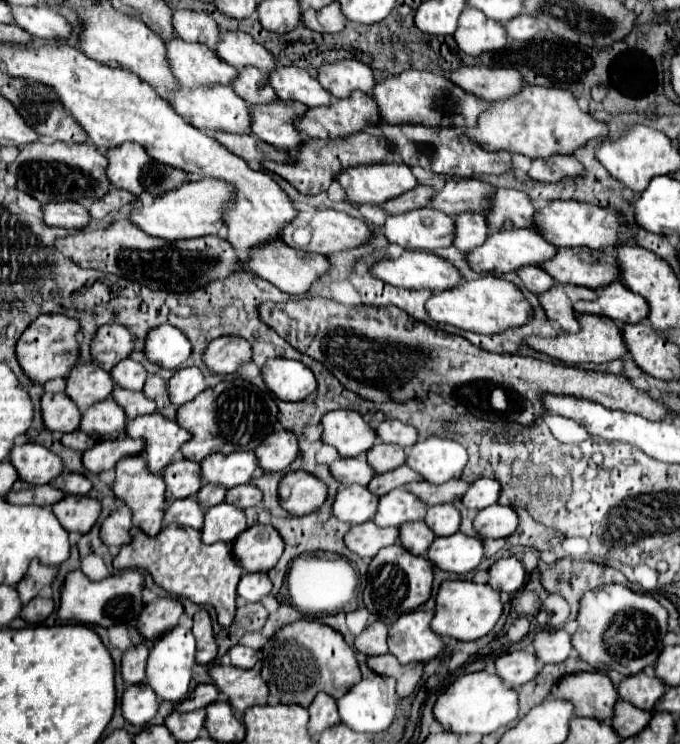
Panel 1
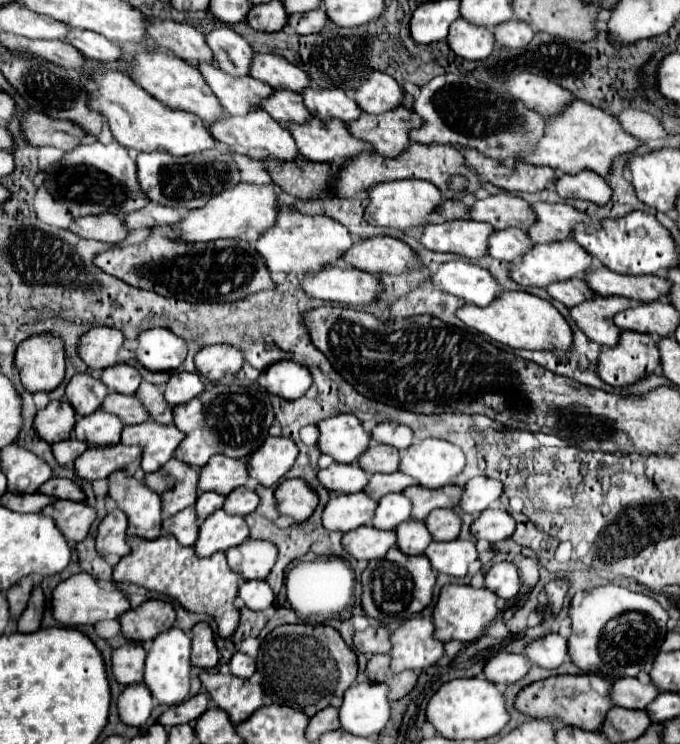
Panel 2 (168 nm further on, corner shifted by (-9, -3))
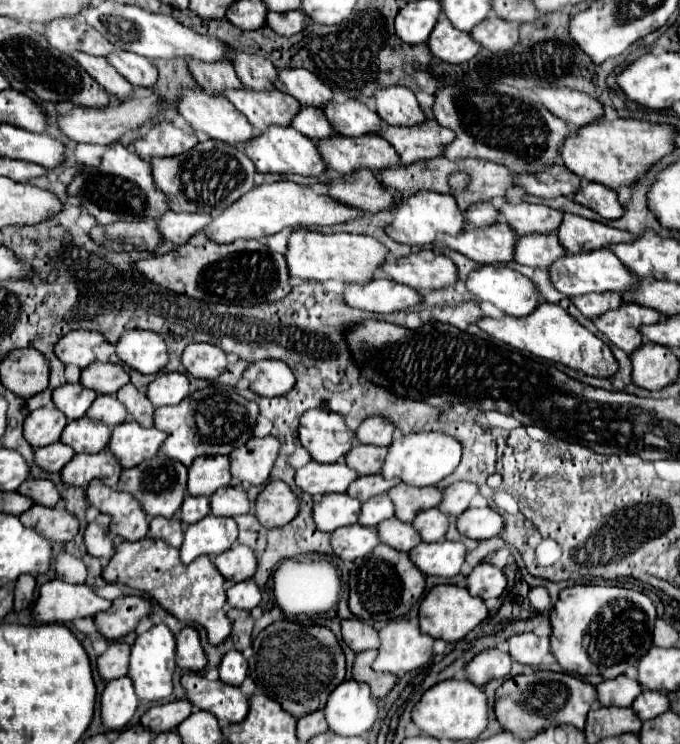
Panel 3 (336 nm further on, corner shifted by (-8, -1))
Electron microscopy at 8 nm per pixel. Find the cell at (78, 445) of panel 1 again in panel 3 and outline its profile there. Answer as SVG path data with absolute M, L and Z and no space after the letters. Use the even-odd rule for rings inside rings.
M55 442L49 446L43 446L35 452L35 462L47 470L47 472L61 472L63 466L73 458L73 448L63 444L63 442Z

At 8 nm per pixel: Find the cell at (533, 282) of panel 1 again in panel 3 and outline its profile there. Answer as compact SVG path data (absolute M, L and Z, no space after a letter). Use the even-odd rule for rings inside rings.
M605 292L605 294L583 294L583 296L573 296L571 302L581 310L583 316L587 318L595 318L611 308L617 308L621 306L621 296L617 292Z

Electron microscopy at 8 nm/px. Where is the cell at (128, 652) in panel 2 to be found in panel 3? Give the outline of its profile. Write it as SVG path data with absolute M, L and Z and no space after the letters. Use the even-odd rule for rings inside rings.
M111 642L107 652L97 658L97 670L103 680L115 680L129 672L129 654L131 646L125 642Z

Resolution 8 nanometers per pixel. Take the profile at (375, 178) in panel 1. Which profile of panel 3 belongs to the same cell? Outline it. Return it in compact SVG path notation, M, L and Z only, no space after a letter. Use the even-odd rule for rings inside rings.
M419 190L415 194L395 200L393 212L395 212L395 220L389 226L385 226L385 234L395 242L403 242L403 244L423 246L433 242L437 234L459 234L461 228L465 226L463 212L459 210L455 198L451 194L439 194L431 190Z

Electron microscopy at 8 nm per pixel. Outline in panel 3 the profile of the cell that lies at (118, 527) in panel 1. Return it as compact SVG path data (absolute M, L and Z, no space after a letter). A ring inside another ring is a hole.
M99 514L85 530L85 548L91 556L111 558L115 554L115 544L109 532L111 518L107 514Z

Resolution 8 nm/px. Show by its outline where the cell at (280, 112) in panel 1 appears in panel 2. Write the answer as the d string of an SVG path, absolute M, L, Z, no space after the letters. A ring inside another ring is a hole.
M312 118L308 124L292 124L288 130L292 132L300 154L312 162L346 162L362 152L374 152L370 144L350 136L340 120L330 120L326 124Z

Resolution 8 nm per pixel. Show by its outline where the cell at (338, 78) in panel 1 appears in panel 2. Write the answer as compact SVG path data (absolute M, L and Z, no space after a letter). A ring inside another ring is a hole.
M374 72L362 88L356 90L356 102L358 106L368 114L382 114L388 110L396 110L402 106L404 92L398 86L398 82L392 80L392 76Z

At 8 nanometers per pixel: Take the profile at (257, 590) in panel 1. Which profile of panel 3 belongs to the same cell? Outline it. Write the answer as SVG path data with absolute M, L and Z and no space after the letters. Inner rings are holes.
M245 580L227 588L227 604L233 608L251 610L259 606L259 602L261 602L261 590L253 580Z

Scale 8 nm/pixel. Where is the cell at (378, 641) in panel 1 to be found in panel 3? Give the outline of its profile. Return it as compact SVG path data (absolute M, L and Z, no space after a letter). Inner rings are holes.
M357 618L341 620L341 632L343 632L343 642L357 654L379 646L379 632L371 624L365 624Z

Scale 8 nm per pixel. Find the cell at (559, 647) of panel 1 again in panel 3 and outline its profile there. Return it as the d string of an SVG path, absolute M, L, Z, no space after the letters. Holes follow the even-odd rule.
M533 632L517 634L509 638L509 654L515 662L527 666L539 666L549 654L549 638L539 638Z

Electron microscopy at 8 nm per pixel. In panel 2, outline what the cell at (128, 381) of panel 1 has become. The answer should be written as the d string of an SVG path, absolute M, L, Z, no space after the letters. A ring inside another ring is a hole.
M116 364L110 368L102 370L100 382L110 390L110 392L120 392L120 394L134 394L138 390L138 384L142 382L140 372L130 366L130 364Z

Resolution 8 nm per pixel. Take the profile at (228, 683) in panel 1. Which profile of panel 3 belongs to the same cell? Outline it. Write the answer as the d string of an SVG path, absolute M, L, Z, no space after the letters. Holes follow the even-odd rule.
M197 672L183 674L181 684L187 690L187 700L197 708L215 714L221 724L241 722L249 712L249 696L245 696L239 686L229 686L221 680L209 682Z

